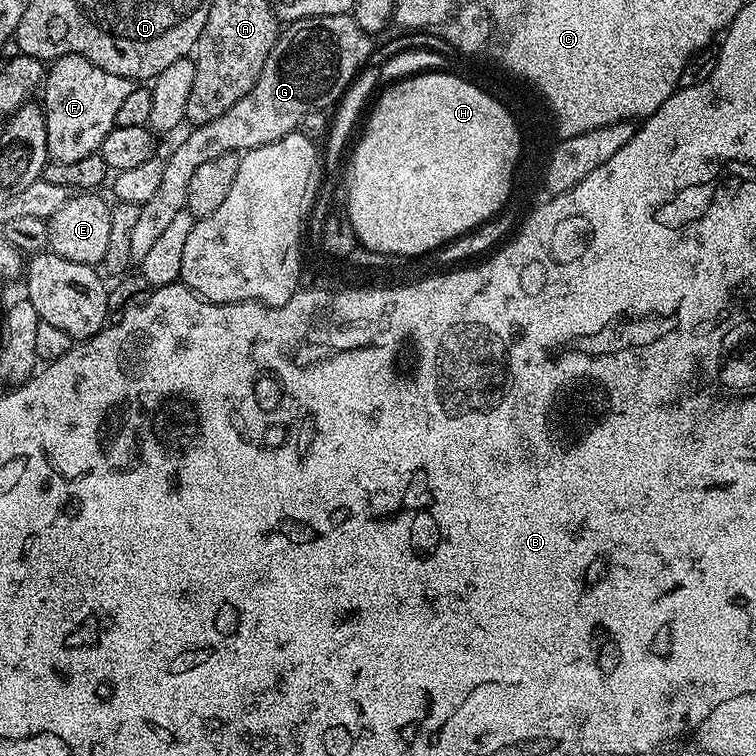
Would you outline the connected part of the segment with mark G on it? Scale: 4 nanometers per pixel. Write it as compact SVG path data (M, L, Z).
M351 15L307 16L301 20L291 21L287 27L288 29L285 32L283 29L272 43L272 49L268 51L268 57L264 59L264 65L254 86L244 96L238 98L221 116L207 120L205 124L195 125L191 129L193 132L169 154L168 160L163 161L162 182L158 182L158 188L154 190L154 194L148 201L140 205L138 222L134 222L134 231L130 233L130 254L133 261L141 260L146 250L154 246L154 241L162 234L162 230L170 226L170 221L179 212L185 211L190 177L202 162L227 154L243 154L250 148L269 144L286 134L297 131L301 118L307 112L331 109L352 85L361 69L373 59L371 58L373 37L361 30L352 21Z

